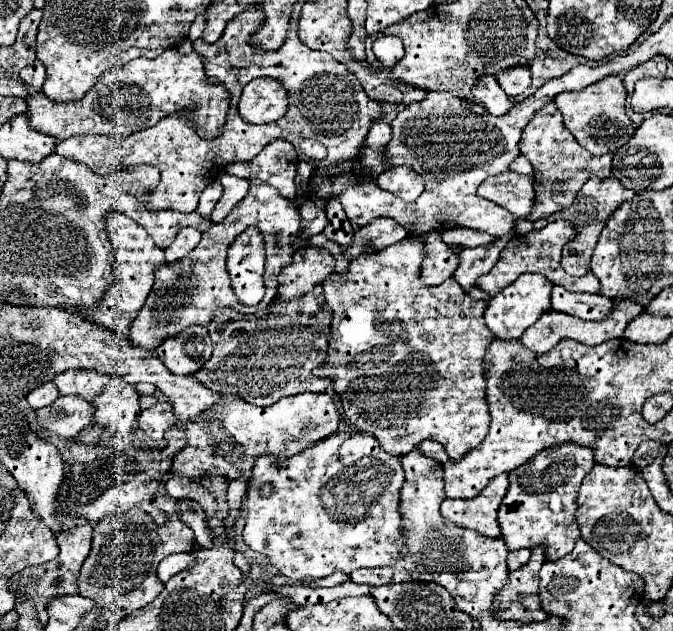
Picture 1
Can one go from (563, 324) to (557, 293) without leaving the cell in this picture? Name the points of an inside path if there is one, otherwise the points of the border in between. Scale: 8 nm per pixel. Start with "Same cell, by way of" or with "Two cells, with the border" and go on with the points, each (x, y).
Two cells, with the border (551, 310), (567, 313), (574, 317), (599, 321), (611, 314), (612, 299)

